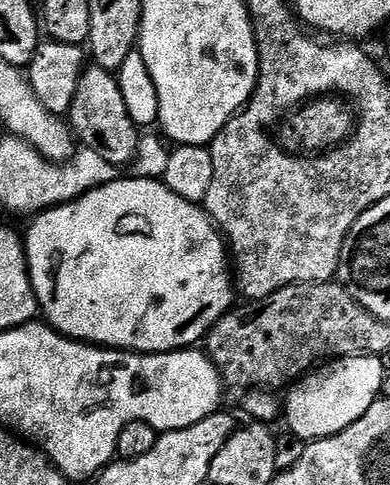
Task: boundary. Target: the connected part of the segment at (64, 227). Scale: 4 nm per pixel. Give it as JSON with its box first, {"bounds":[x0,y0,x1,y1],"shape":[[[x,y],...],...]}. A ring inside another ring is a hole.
{"bounds":[23,178,234,352],"shape":[[[121,178],[90,190],[85,196],[79,196],[65,204],[48,208],[31,217],[32,225],[28,233],[23,233],[25,258],[28,263],[29,280],[36,295],[39,315],[55,332],[69,336],[71,340],[81,340],[83,344],[98,344],[101,348],[118,348],[121,352],[179,352],[191,349],[205,339],[208,331],[234,307],[234,272],[230,267],[228,245],[212,219],[208,217],[200,204],[192,204],[186,198],[178,198],[156,178]]]}

